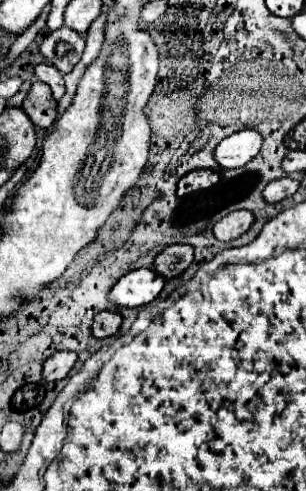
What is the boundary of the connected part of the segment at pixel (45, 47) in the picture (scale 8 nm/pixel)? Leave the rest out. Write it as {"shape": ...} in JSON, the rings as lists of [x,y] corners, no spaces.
{"shape":[[[60,27],[58,31],[52,31],[44,37],[40,45],[40,53],[56,69],[60,69],[62,73],[68,73],[80,61],[84,47],[86,47],[84,35],[70,31],[68,27]]]}

